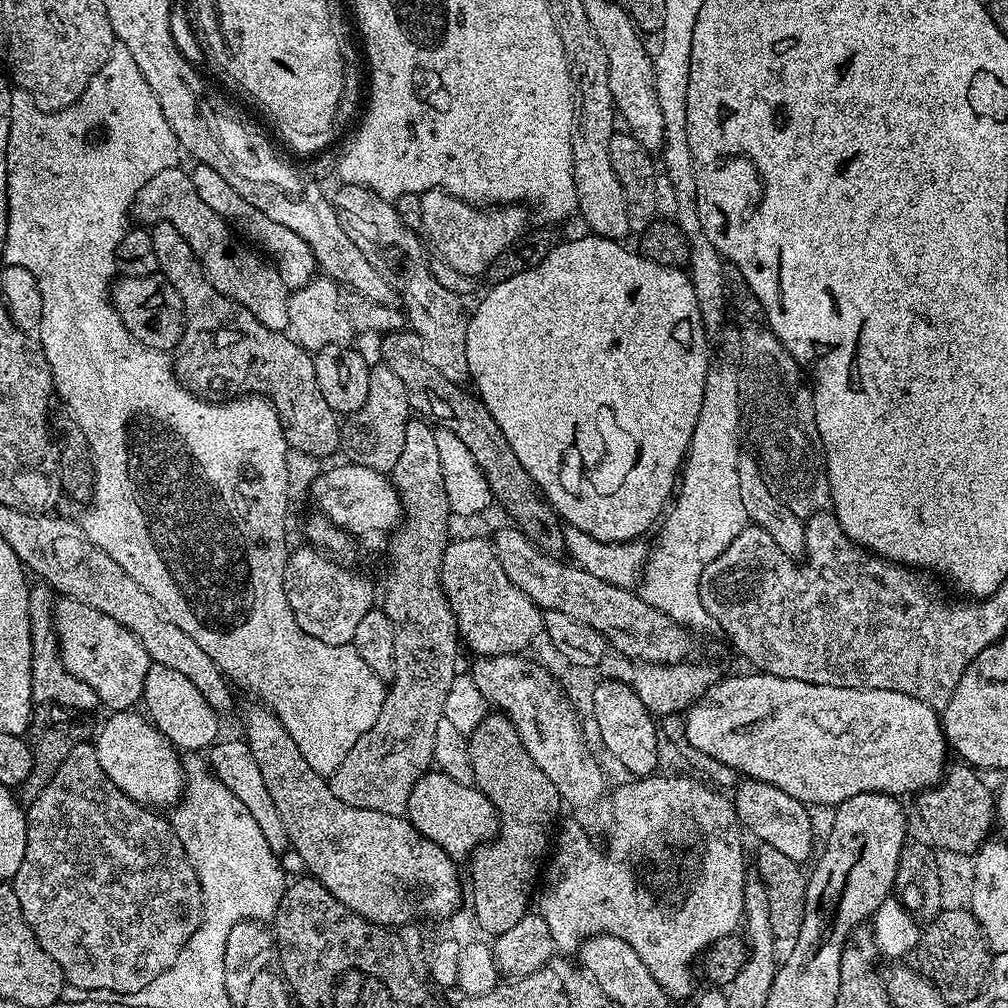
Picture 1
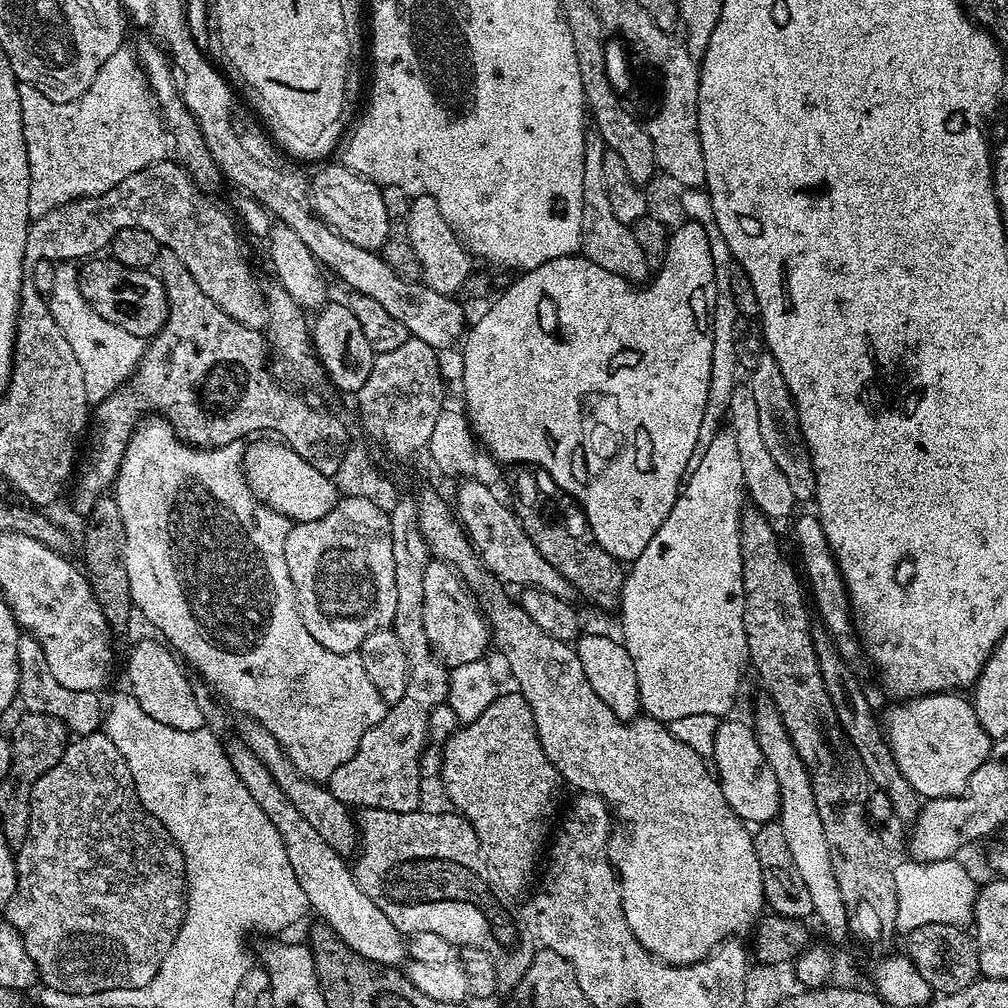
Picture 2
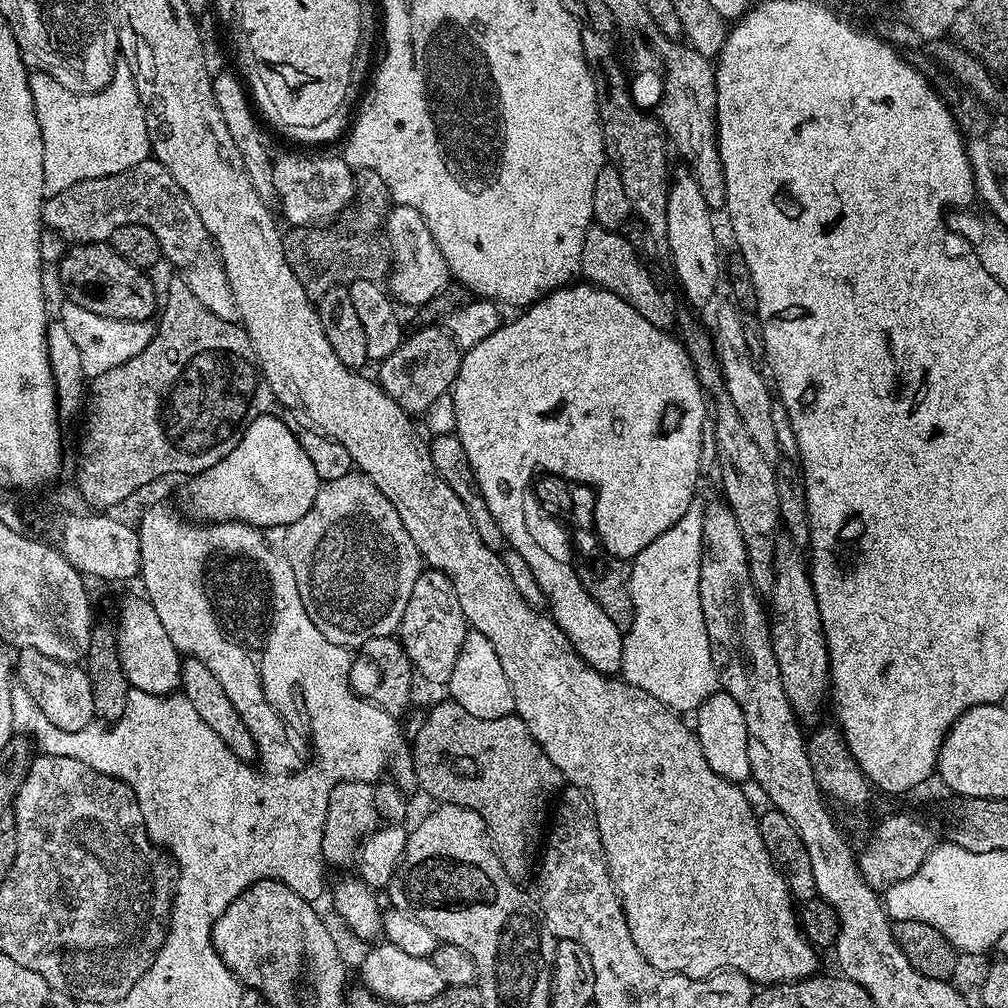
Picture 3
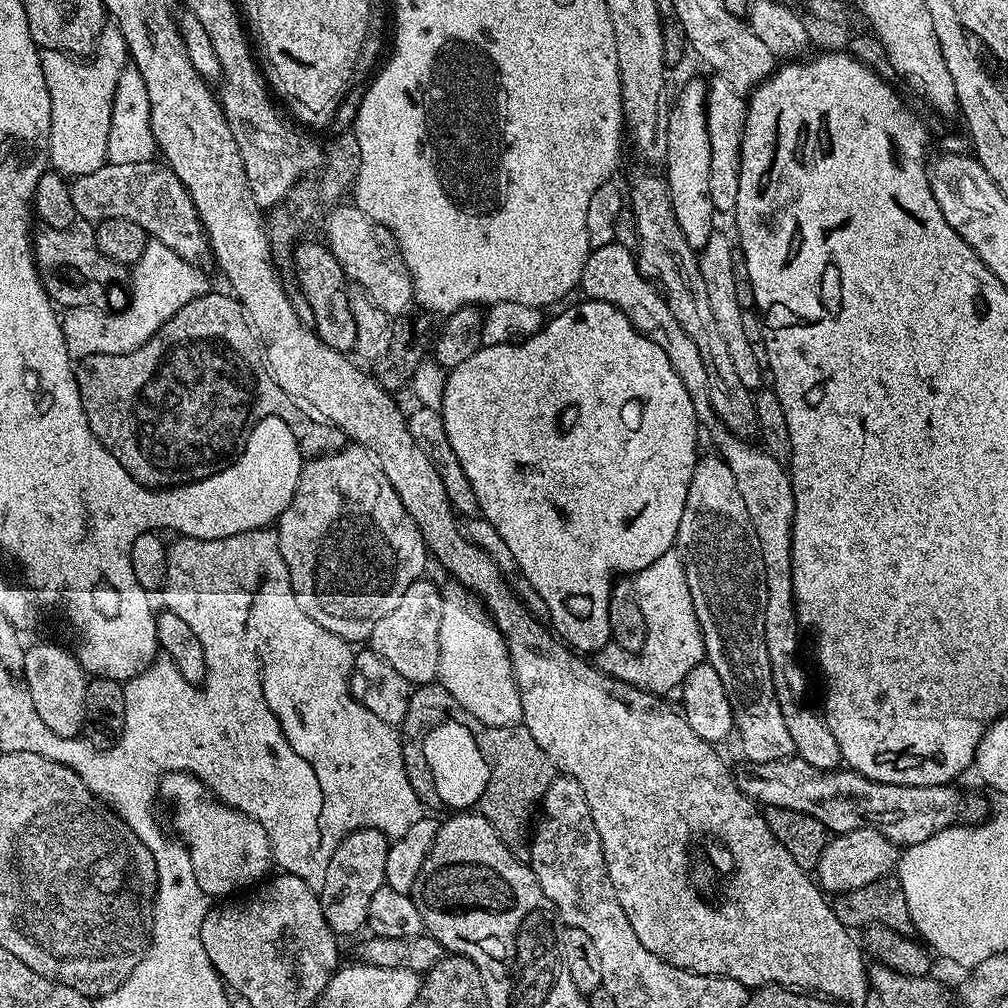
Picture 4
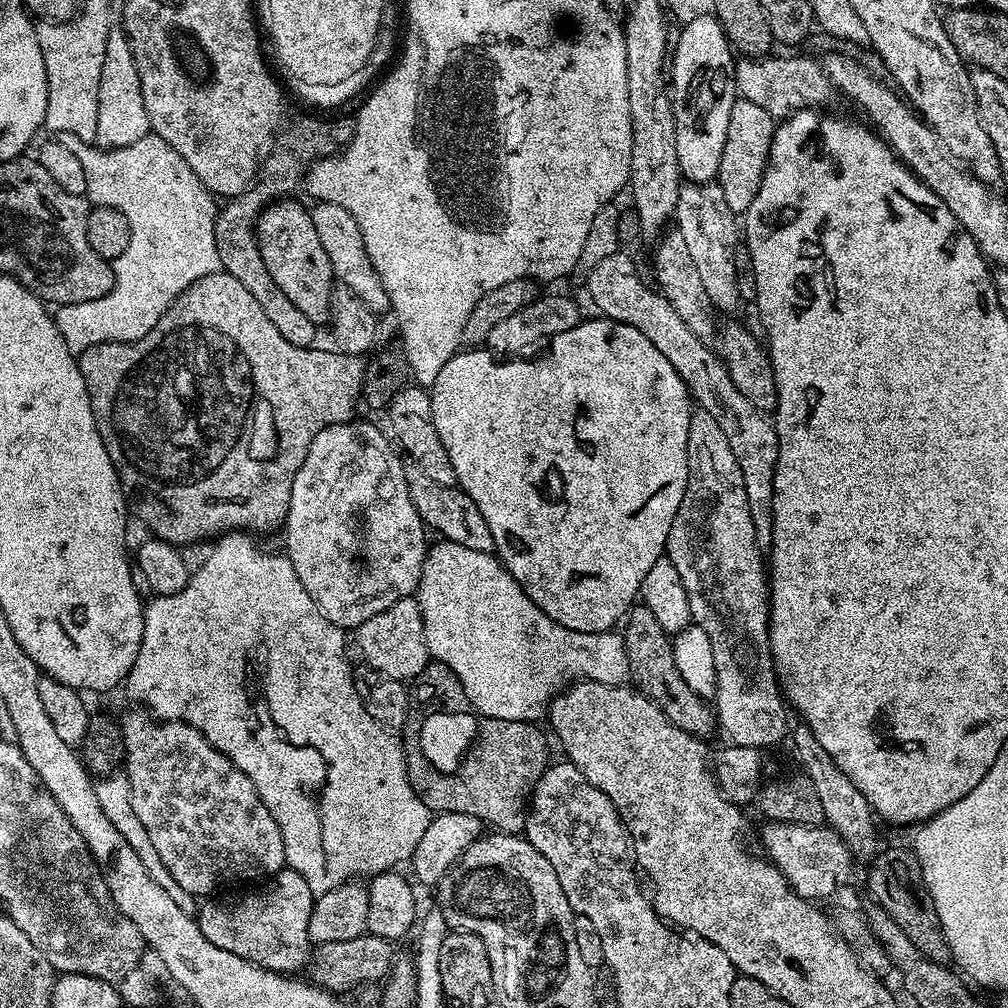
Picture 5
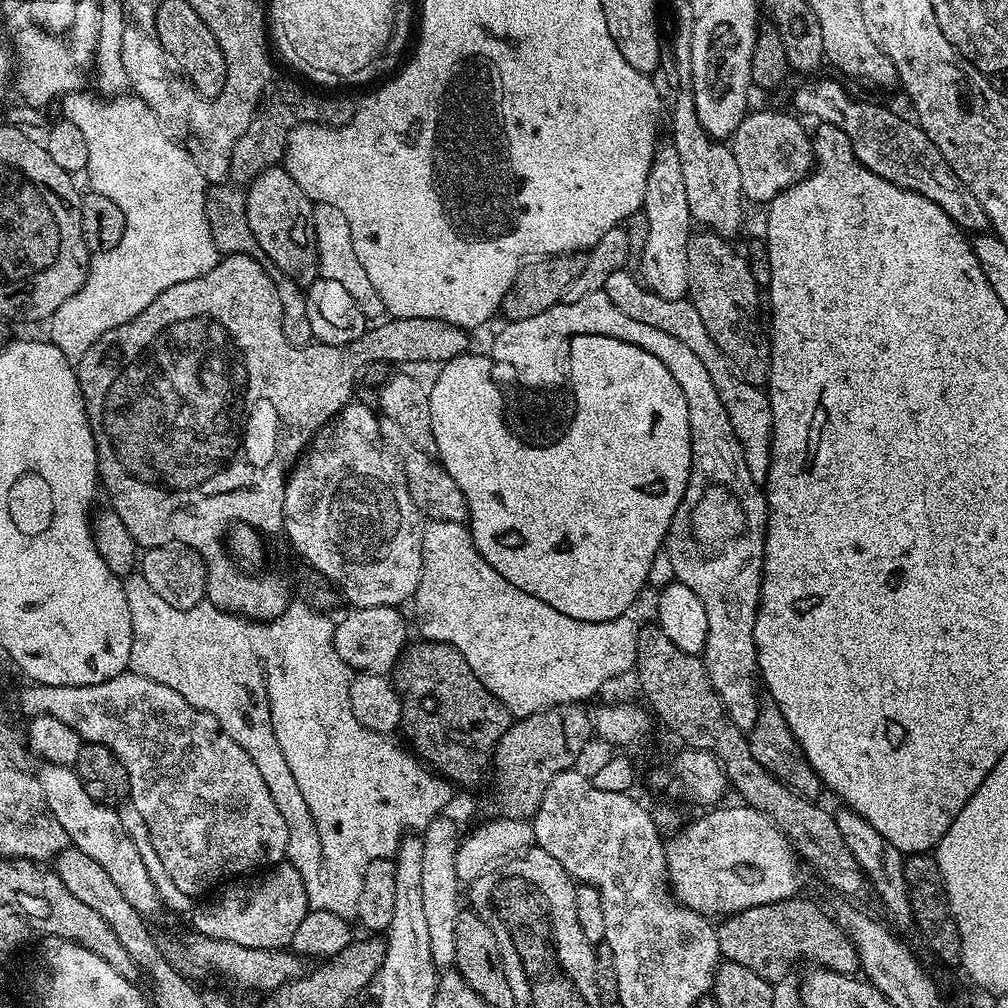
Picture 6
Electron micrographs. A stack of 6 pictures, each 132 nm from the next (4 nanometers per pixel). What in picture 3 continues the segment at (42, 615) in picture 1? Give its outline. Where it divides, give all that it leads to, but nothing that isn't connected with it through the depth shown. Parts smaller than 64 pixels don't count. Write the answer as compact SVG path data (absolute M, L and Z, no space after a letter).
M19 649L17 660L14 660L14 676L26 690L30 690L30 698L54 726L61 730L83 733L84 727L94 720L94 694L90 686L90 678L83 667L75 664L63 664L54 658L46 658L46 654L38 654L38 650Z

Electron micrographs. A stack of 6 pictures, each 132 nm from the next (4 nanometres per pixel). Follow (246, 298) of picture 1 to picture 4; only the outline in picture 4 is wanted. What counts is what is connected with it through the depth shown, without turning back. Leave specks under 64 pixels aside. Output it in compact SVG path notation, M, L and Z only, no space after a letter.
M155 159L126 162L126 166L105 162L100 168L81 171L71 181L70 187L74 210L81 221L130 218L130 222L138 222L138 226L142 226L149 237L164 243L186 263L197 266L209 263L208 234L200 223L200 215L196 213L186 186L182 186L167 164Z

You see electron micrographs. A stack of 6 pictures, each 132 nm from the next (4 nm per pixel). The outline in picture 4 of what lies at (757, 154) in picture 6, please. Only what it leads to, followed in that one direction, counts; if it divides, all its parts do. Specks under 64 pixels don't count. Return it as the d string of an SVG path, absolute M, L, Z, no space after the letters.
M719 78L713 81L708 84L708 109L706 110L706 126L710 134L710 198L712 207L717 213L732 214L736 211L740 147L744 133L744 119L748 110L745 97L735 92L730 82Z

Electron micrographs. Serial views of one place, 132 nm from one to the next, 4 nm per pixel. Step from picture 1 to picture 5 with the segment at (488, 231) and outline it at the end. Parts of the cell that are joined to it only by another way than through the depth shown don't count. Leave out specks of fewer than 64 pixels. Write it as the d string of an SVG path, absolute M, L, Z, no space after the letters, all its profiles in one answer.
M316 202L311 205L310 211L314 230L318 230L318 238L322 242L322 250L326 250L326 258L330 258L333 277L343 287L354 290L354 294L358 294L358 298L362 298L362 302L372 312L383 314L384 311L389 311L388 295L382 286L382 278L378 278L366 254L366 246L362 242L362 230L358 230L358 222L354 222L354 218L350 218L350 214L342 210L342 206Z

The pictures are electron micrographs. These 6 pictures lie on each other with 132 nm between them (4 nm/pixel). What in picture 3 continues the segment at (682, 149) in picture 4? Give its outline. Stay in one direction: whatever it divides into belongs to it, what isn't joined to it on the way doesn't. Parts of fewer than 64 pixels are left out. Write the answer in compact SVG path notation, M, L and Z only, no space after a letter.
M684 174L684 176L678 177L677 180L675 177L675 179L671 181L668 189L668 250L670 253L670 261L672 260L673 266L676 267L676 276L680 279L680 284L684 287L685 294L696 304L702 303L703 300L710 299L716 292L716 283L722 280L722 272L720 276L720 248L716 245L716 228L712 225L712 216L714 216L713 209L709 208L706 198L702 198L702 190L698 190L698 182L693 176Z

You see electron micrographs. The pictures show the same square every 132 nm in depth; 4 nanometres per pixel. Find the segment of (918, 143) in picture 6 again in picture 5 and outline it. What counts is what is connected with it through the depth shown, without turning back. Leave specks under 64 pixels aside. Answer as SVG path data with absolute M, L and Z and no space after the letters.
M804 56L740 58L736 62L736 90L743 99L762 106L774 118L787 118L805 110L816 110L834 94L834 87L824 73L823 63Z

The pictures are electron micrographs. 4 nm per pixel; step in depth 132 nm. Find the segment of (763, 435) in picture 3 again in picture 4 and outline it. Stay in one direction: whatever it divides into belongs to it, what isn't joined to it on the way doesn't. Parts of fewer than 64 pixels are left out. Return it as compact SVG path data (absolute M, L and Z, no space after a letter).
M713 231L712 236L706 242L704 248L699 249L700 269L702 278L706 282L706 295L710 298L710 310L714 314L714 322L718 322L718 330L722 333L723 340L730 353L730 359L734 361L734 367L742 386L753 390L761 387L760 368L762 372L762 356L754 345L748 341L748 328L744 325L746 312L739 308L737 303L737 291L735 290L735 278L738 275L738 260L732 257L734 244L720 233Z

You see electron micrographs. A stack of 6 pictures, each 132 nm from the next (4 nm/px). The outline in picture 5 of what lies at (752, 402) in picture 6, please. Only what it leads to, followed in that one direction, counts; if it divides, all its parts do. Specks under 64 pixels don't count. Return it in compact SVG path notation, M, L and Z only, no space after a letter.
M617 250L614 254L610 254L610 258L598 262L598 266L594 266L594 270L588 272L586 277L588 296L592 299L593 306L600 311L597 313L601 317L617 320L626 326L634 326L634 330L638 330L638 334L646 334L646 338L650 338L650 342L654 342L658 354L662 354L662 358L666 358L666 362L670 362L670 366L674 366L674 370L687 386L689 396L698 405L699 411L708 412L714 418L714 422L718 422L718 426L722 426L722 434L726 434L726 438L730 442L730 450L734 450L738 470L742 470L742 486L746 490L746 502L750 502L750 522L754 522L756 541L760 549L771 549L774 470L778 462L778 438L776 437L775 423L765 413L760 412L758 407L754 406L734 386L734 382L730 380L730 374L727 372L727 366L720 356L713 349L711 352L708 349L709 345L700 340L698 334L694 334L694 330L690 330L690 326L686 326L686 322L682 322L678 310L674 310L674 306L670 306L668 299L661 296L655 287L649 286L647 288L644 285L643 278L636 273L636 267L637 265L624 252Z

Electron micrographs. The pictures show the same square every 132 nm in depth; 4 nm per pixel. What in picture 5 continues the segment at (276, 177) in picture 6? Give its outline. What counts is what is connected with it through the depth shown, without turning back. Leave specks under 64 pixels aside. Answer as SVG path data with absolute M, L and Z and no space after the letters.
M281 198L261 212L254 229L256 245L278 290L282 290L282 294L286 294L286 298L290 298L290 302L310 318L310 322L324 326L332 319L334 277L330 258L326 258L326 250L322 250L311 211L292 199L296 198Z

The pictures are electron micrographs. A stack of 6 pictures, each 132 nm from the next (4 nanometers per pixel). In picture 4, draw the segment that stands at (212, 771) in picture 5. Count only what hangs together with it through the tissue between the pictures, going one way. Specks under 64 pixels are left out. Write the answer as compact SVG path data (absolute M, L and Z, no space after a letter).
M165 772L160 778L158 796L161 801L168 800L169 806L172 807L171 831L188 849L194 878L209 898L228 898L241 890L251 889L273 871L272 847L263 826L255 817L217 800L212 794L212 789L197 776L192 776L188 772Z

